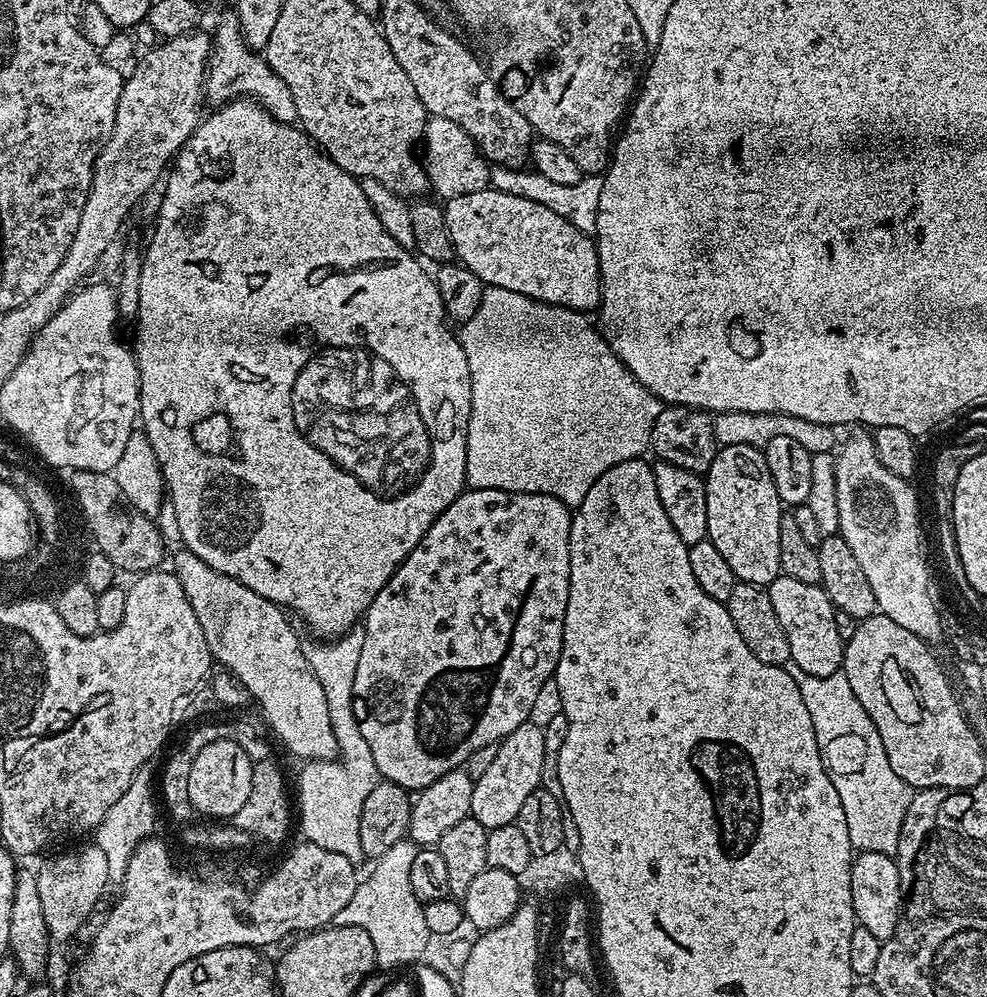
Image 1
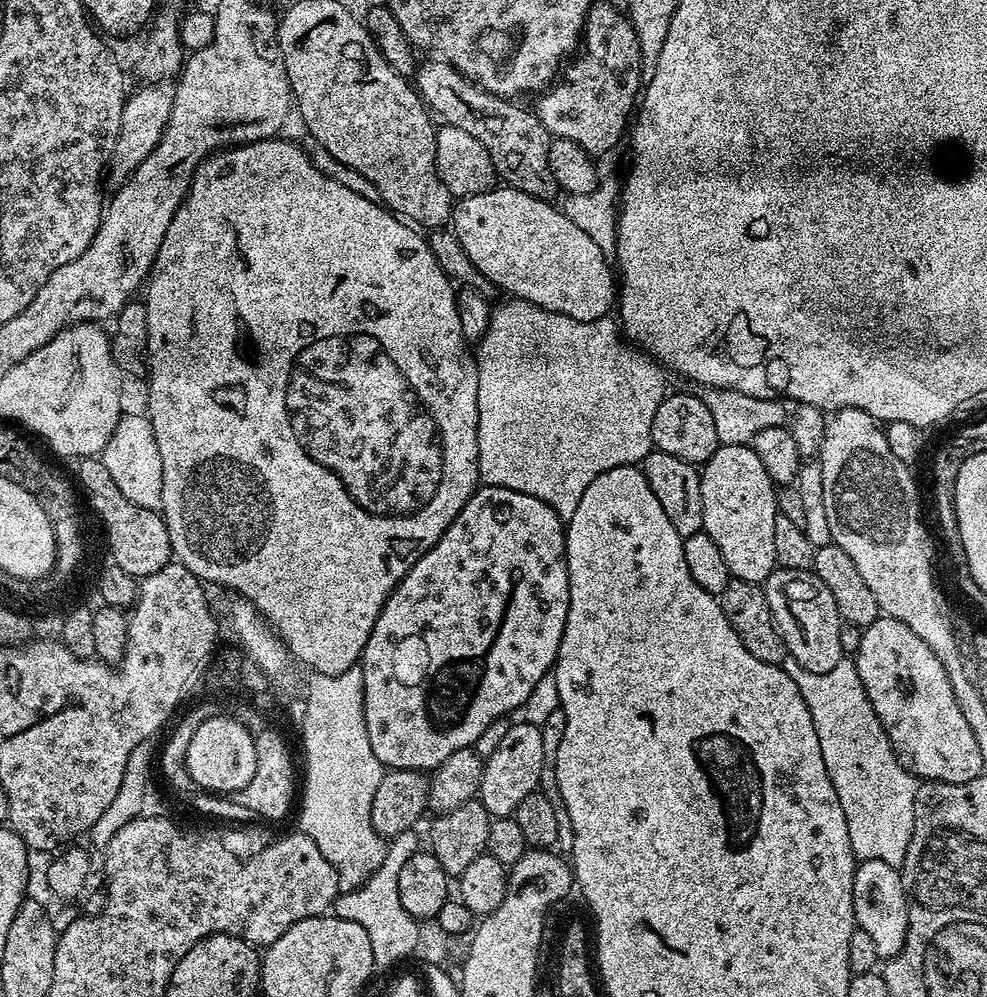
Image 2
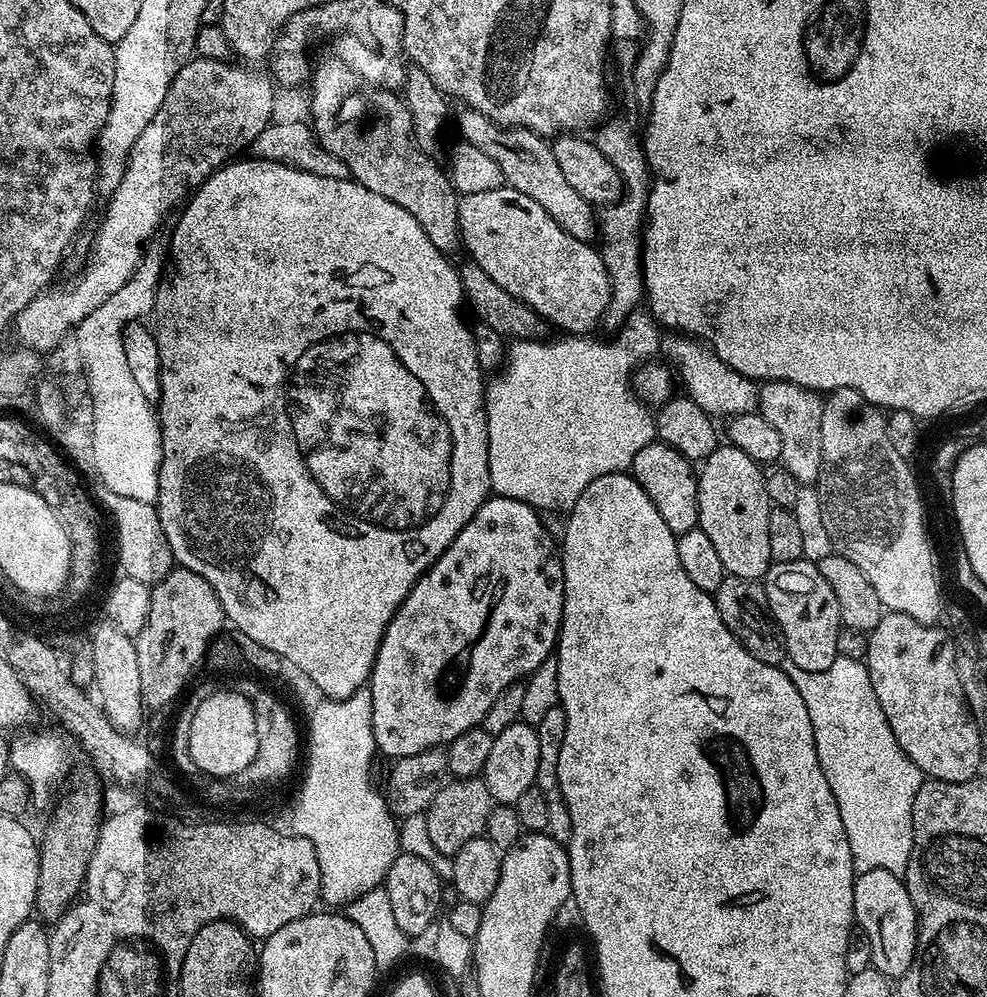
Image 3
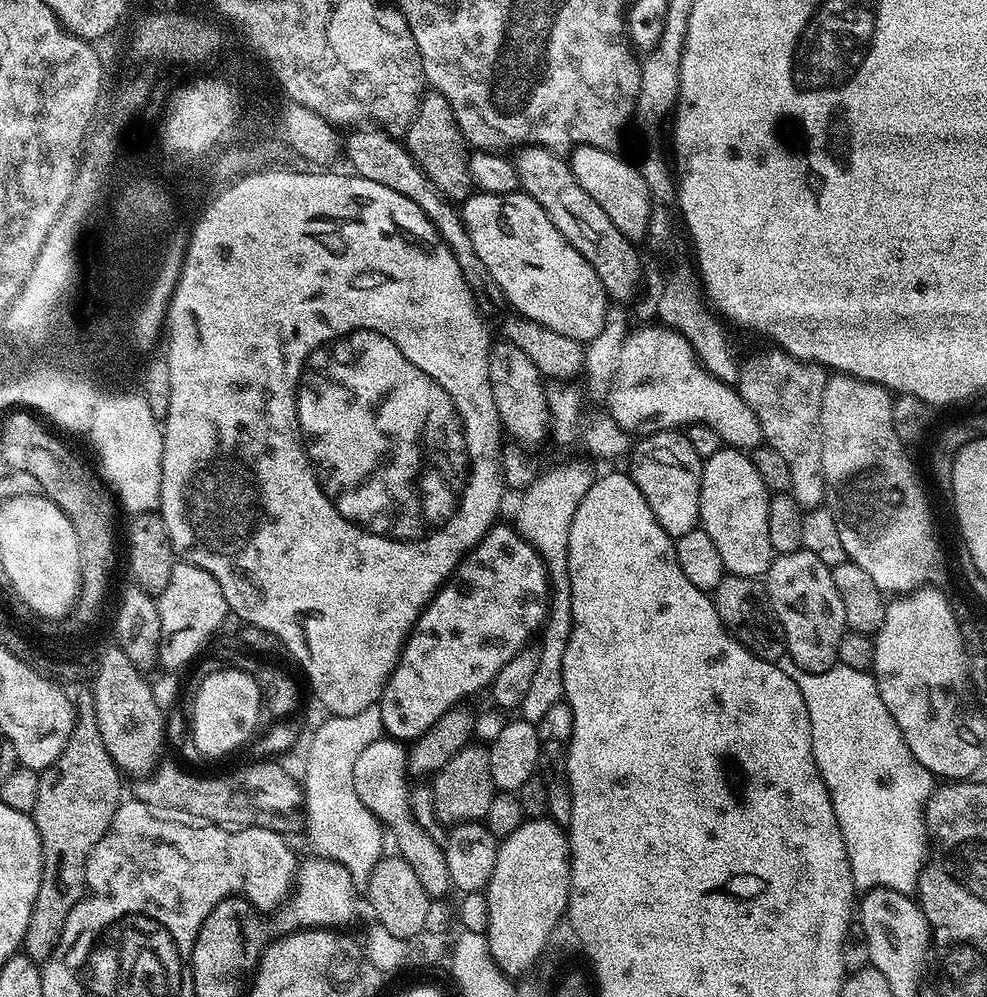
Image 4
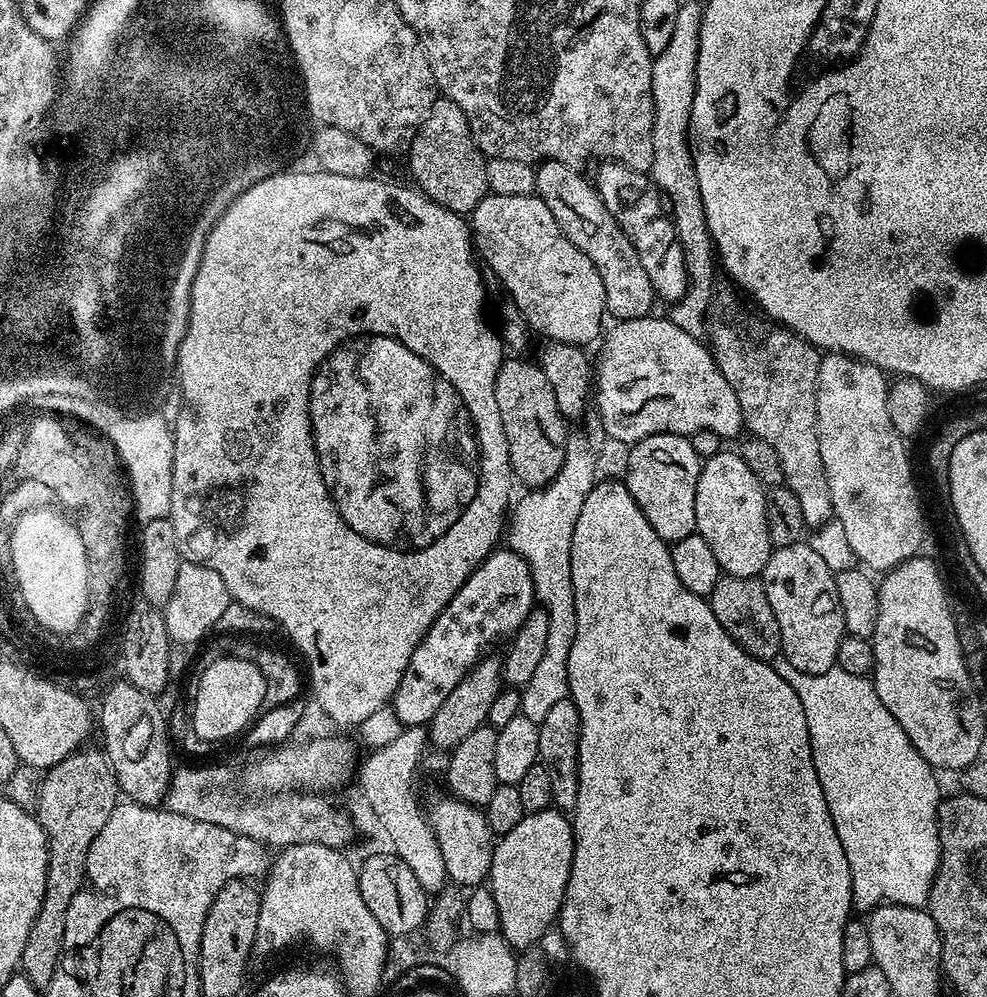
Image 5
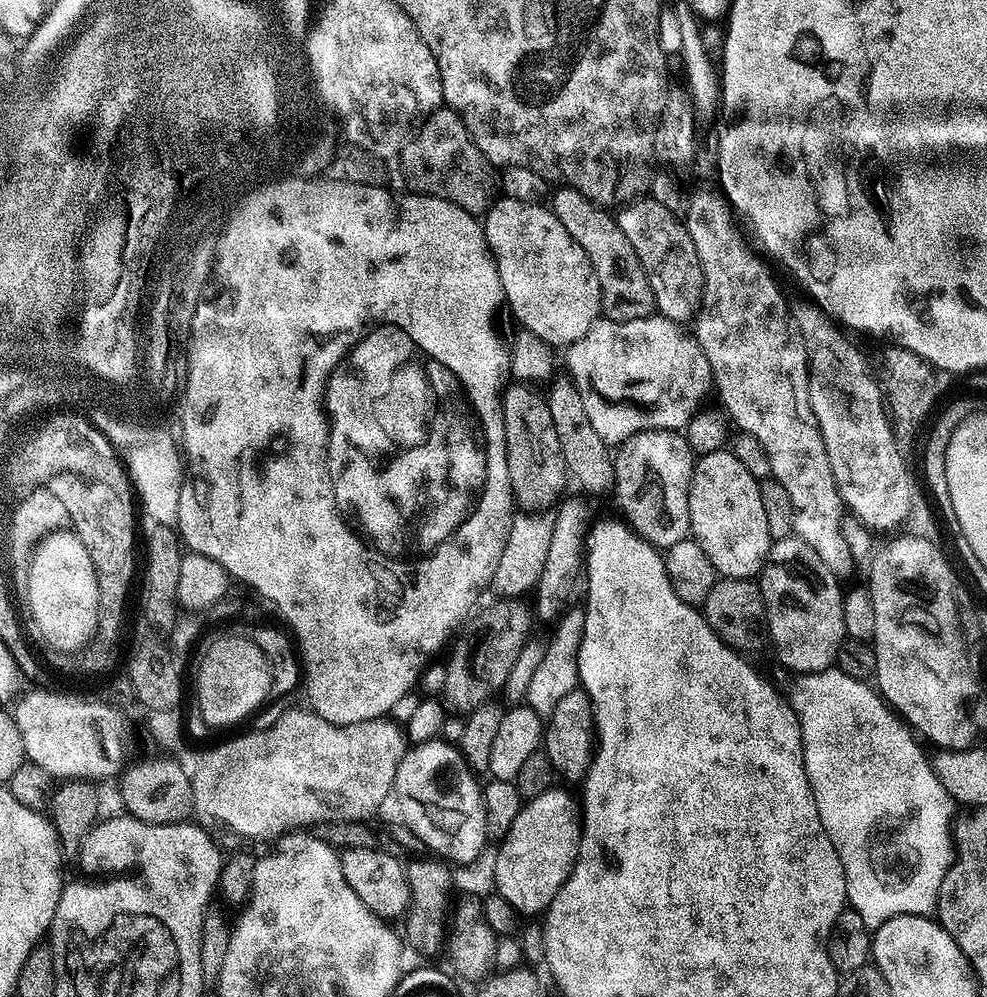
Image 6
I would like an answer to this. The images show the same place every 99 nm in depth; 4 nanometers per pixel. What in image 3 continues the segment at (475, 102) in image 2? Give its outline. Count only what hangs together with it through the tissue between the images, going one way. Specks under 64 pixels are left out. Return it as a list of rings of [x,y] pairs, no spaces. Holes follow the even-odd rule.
[[[465,107],[460,117],[455,117],[454,124],[460,127],[463,143],[478,146],[485,154],[490,154],[498,167],[502,169],[504,183],[509,188],[526,194],[526,198],[534,198],[570,238],[578,238],[589,242],[595,241],[598,236],[598,216],[593,205],[586,198],[578,194],[578,190],[570,187],[570,182],[562,174],[558,162],[554,162],[552,145],[545,137],[525,128],[504,128],[496,124],[486,114],[476,112],[473,108]]]

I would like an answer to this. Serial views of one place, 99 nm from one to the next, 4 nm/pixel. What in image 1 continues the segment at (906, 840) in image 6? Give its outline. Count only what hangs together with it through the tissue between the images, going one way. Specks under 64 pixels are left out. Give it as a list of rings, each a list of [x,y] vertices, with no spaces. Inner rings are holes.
[[[789,663],[787,665],[790,678],[798,682],[798,690],[802,690],[802,698],[806,701],[806,710],[810,714],[810,722],[814,722],[814,738],[818,738],[818,750],[822,754],[822,762],[830,774],[830,782],[834,782],[834,790],[838,790],[838,798],[842,798],[842,811],[846,813],[846,830],[850,830],[850,842],[857,853],[873,852],[895,857],[898,850],[898,838],[902,834],[902,822],[906,818],[906,810],[910,810],[913,789],[890,766],[890,758],[886,758],[886,746],[882,746],[882,738],[878,738],[878,730],[874,730],[874,722],[870,722],[870,714],[866,714],[862,702],[858,702],[850,682],[846,682],[843,671],[829,676],[806,674],[802,666]]]

